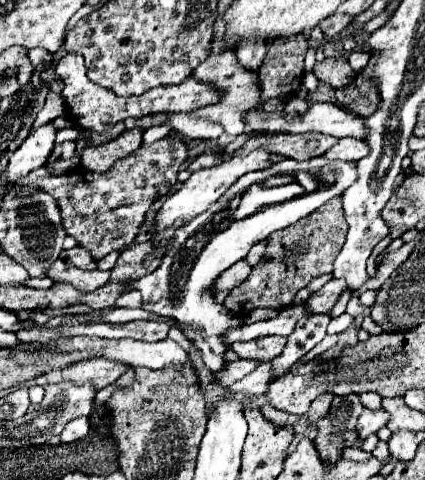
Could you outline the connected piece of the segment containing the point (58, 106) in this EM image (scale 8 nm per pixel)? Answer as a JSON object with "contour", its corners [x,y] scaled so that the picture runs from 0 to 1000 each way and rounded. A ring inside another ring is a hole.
{"contour":[[[120,192],[120,196],[111,200],[111,213],[106,213],[101,229],[87,238],[87,250],[82,250],[78,271],[92,267],[92,263],[101,263],[101,258],[111,258],[111,254],[120,254],[120,250],[129,250],[129,246],[144,242],[144,238],[153,238],[153,208],[148,208],[144,196]]]}

